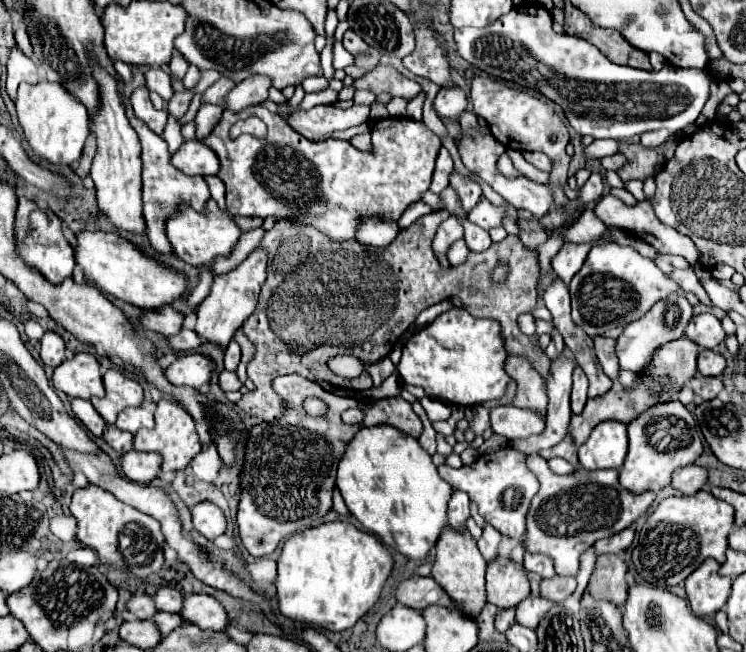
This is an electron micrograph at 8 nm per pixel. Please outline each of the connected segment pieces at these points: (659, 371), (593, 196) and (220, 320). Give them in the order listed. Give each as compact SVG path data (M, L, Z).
M681 337L677 341L671 341L667 345L663 345L661 349L655 351L653 355L653 361L651 365L639 373L639 381L633 389L619 389L619 391L609 391L601 397L595 397L595 399L589 399L583 413L579 415L573 415L571 417L571 425L569 425L569 437L573 439L573 443L577 447L581 447L593 427L601 421L607 421L607 419L615 419L615 421L621 421L621 423L631 423L633 417L637 417L639 413L647 411L649 407L653 407L655 403L661 403L661 401L673 401L673 395L695 375L697 371L697 351L699 351L699 345L689 341L689 337Z
M593 173L593 175L589 177L589 181L587 181L579 191L581 191L579 201L581 201L583 205L601 199L601 195L603 195L603 179L601 179L601 175Z
M255 249L237 269L217 275L213 279L211 291L205 297L205 301L195 309L197 313L197 325L195 333L213 345L219 345L221 349L227 349L227 343L235 335L235 331L243 325L243 321L255 311L257 305L257 295L267 277L267 253L263 249Z

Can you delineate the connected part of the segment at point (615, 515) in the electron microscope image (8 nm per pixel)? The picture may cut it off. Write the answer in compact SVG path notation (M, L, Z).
M539 453L527 455L529 471L535 473L541 487L531 501L527 513L527 533L523 545L529 553L545 553L555 563L557 575L575 577L579 571L579 557L603 537L611 537L627 527L631 527L639 517L643 517L655 499L655 493L647 491L641 495L625 493L617 481L617 471L587 471L575 469L569 475L555 475L547 461Z

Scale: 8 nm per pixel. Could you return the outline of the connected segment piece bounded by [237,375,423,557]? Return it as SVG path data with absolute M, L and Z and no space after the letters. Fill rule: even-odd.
M301 375L275 377L273 389L281 397L281 401L285 401L285 413L271 425L257 425L249 429L245 443L245 461L239 475L239 537L243 547L253 557L271 555L283 539L307 527L315 527L331 509L337 465L345 455L353 435L357 433L357 427L345 425L341 421L343 411L347 411L349 407L359 407L365 413L367 427L385 425L387 421L389 425L415 439L423 431L421 421L417 421L415 413L411 413L411 403L401 397L365 403L323 391L317 383ZM309 395L317 395L329 405L329 411L323 419L305 415L303 399Z

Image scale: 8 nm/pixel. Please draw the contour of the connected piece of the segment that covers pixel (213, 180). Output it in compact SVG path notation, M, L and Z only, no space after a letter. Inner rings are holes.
M207 177L205 181L207 181L209 191L211 191L211 199L205 205L207 213L197 213L191 205L179 205L173 211L173 215L169 215L165 221L165 235L167 235L175 255L179 259L187 261L189 265L195 265L195 267L213 263L213 259L217 255L229 255L233 245L237 243L239 235L241 235L239 227L229 219L229 215L225 211L221 211L221 209L225 209L225 185L223 185L223 181L219 177Z

